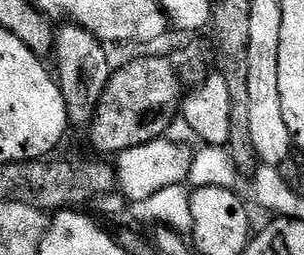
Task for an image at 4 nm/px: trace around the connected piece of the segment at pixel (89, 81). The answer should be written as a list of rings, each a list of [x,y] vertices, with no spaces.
[[[62,24],[57,27],[54,35],[53,69],[56,81],[64,96],[66,120],[71,127],[89,127],[94,121],[94,113],[100,104],[100,96],[104,96],[104,88],[108,88],[108,80],[112,73],[110,58],[106,55],[107,47],[92,32],[73,24]]]

